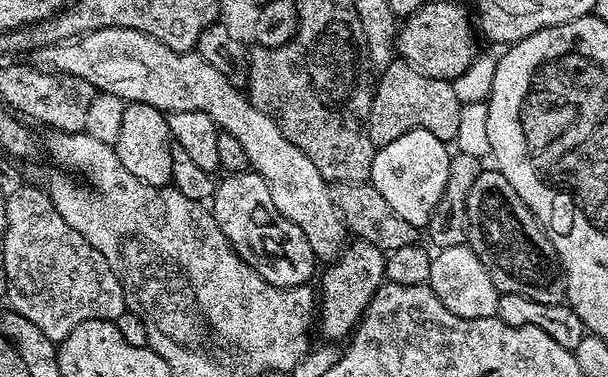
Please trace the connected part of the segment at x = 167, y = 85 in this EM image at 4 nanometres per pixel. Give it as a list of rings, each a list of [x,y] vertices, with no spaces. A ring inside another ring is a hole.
[[[102,28],[98,32],[84,34],[81,38],[73,38],[71,42],[59,42],[57,46],[43,46],[35,51],[35,61],[41,67],[54,70],[58,74],[70,74],[86,80],[96,91],[103,94],[113,94],[124,99],[125,103],[141,102],[150,104],[154,108],[168,114],[174,112],[206,112],[210,120],[223,133],[236,137],[242,143],[246,152],[249,167],[264,178],[269,186],[271,199],[278,208],[278,212],[287,220],[293,221],[298,228],[302,228],[303,235],[310,240],[310,248],[315,252],[317,259],[335,260],[340,257],[345,249],[344,234],[346,223],[340,217],[340,211],[330,200],[328,187],[330,183],[321,176],[318,168],[310,164],[310,156],[306,156],[278,128],[270,116],[266,116],[257,106],[252,105],[247,93],[241,87],[233,86],[218,72],[202,60],[202,56],[195,52],[179,54],[174,48],[166,48],[162,40],[154,40],[154,36],[146,36],[146,32],[134,32],[134,28]]]

